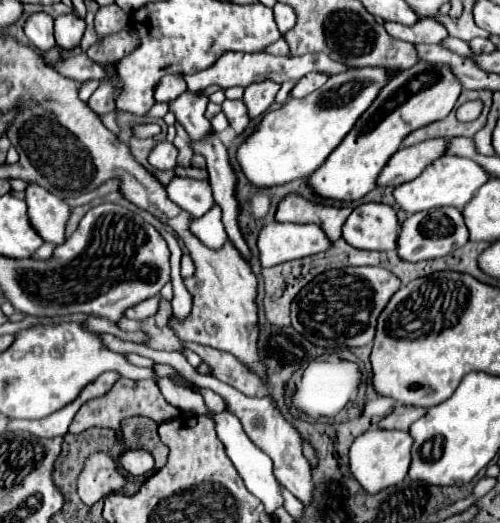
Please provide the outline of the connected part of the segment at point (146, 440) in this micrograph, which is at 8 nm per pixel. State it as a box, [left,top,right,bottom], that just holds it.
[120,416,168,472]

